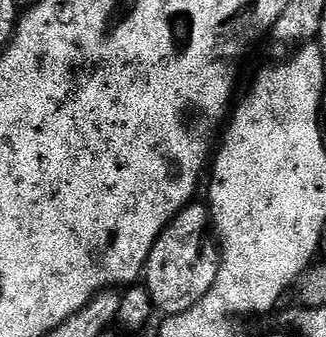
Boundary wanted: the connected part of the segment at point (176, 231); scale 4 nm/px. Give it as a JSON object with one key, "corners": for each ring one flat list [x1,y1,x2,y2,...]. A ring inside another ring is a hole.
{"corners":[[197,204,186,205,185,210,159,235,155,247,151,247,143,285,149,290,158,314,172,315,195,307,195,303,199,303,199,299,211,291,211,283,215,283,219,275,221,246,213,228,213,218,208,204]]}

